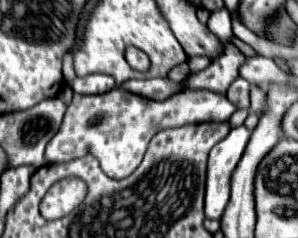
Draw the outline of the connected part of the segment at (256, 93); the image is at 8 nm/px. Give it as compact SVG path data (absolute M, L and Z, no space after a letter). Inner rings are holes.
M252 87L250 97L252 97L252 107L250 109L254 109L256 115L262 113L262 105L266 105L266 91L260 89L260 87Z

